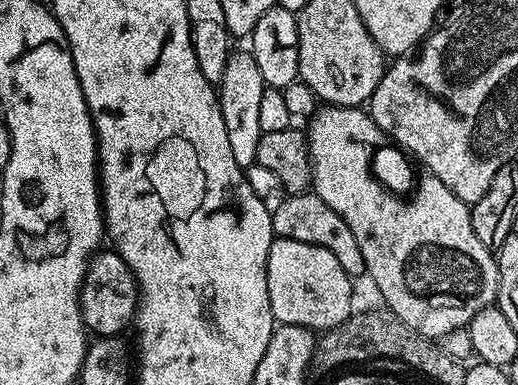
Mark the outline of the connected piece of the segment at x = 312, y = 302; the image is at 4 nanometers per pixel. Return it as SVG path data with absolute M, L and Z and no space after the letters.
M275 238L268 250L266 263L268 278L268 302L272 306L272 314L278 324L304 326L315 334L327 332L329 328L340 326L352 314L354 304L355 281L340 266L336 254L324 250L324 246L312 246L312 242L296 242L292 238Z

